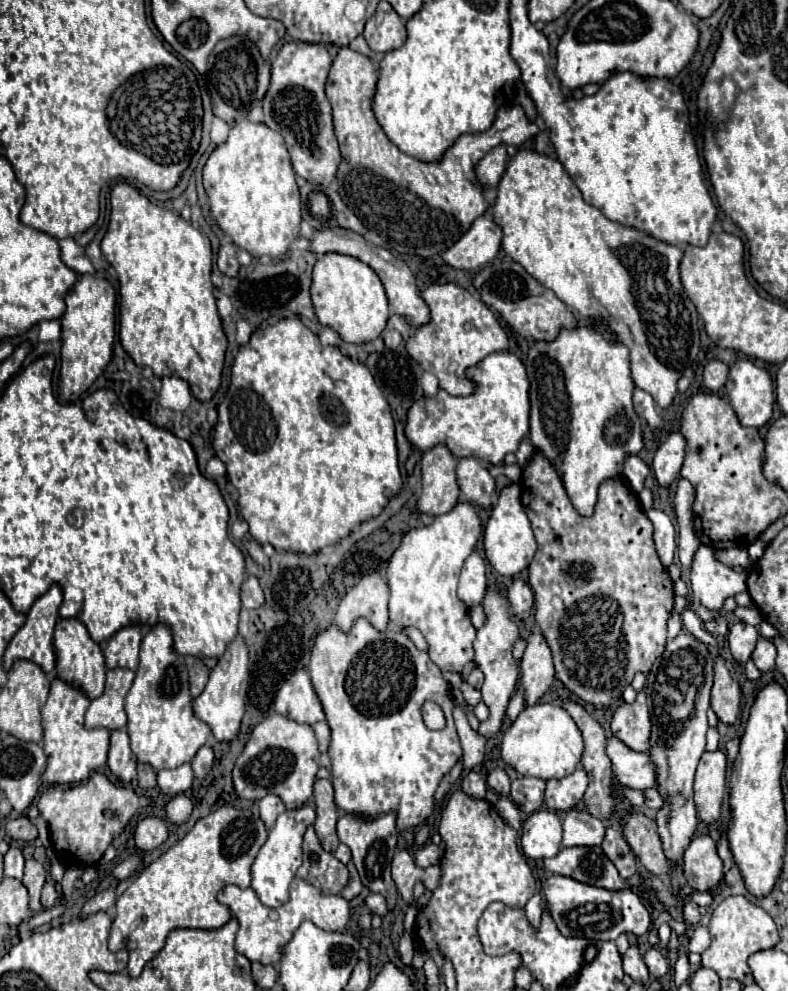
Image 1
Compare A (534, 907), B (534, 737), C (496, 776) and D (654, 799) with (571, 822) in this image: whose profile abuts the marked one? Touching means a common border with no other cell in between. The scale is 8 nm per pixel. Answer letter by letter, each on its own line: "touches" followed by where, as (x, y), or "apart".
A: apart
B: apart
C: apart
D: apart

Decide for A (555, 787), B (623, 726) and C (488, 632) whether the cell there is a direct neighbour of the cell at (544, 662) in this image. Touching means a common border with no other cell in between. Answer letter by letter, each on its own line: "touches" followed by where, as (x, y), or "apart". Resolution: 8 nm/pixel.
A: apart
B: apart
C: touches (519, 672)

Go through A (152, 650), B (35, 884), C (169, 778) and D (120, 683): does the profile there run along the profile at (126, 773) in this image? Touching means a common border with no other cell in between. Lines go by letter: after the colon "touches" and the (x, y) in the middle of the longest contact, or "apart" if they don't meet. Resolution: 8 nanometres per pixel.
A: touches (130, 745)
B: apart
C: apart
D: touches (117, 729)

